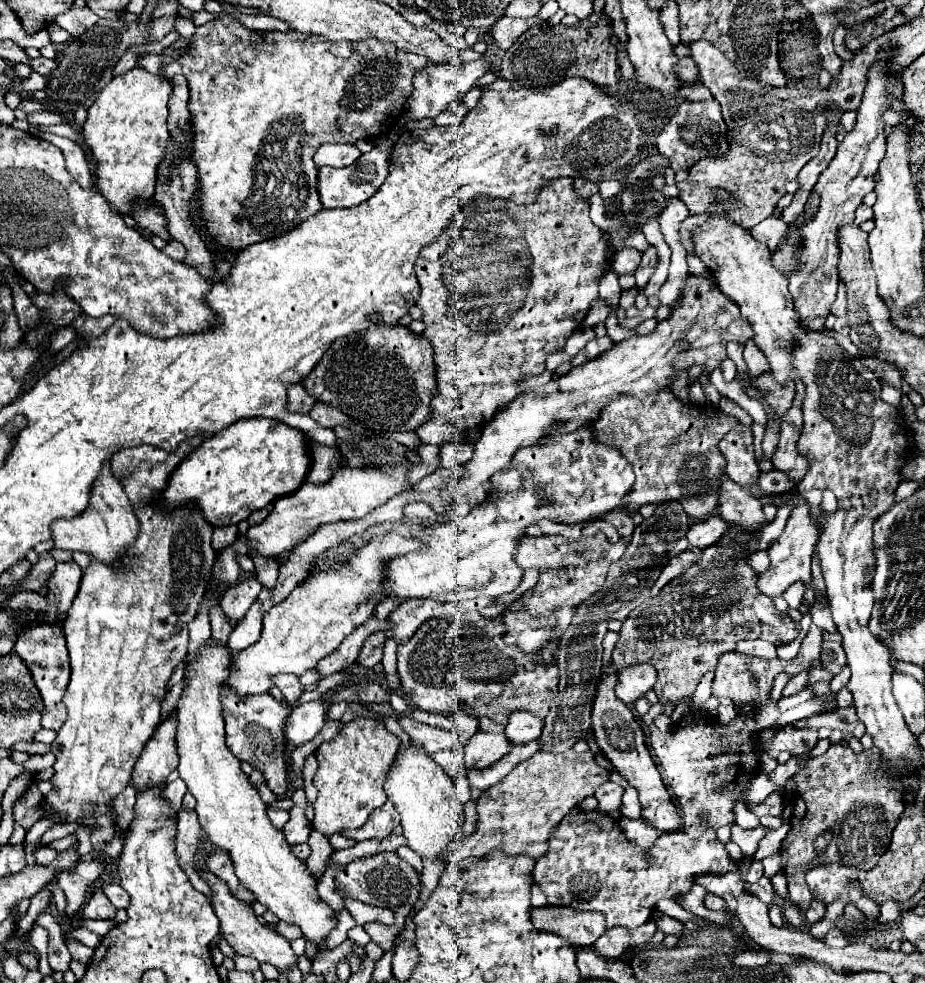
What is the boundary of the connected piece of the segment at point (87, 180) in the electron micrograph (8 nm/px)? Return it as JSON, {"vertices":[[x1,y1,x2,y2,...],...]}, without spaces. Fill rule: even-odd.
{"vertices":[[44,133,42,139,54,143,56,147,62,149,64,157,66,157,66,169,72,173,72,177,80,183,80,187,84,189,94,189,94,175,88,167,88,161,86,161,86,155,82,151,82,147,66,137,58,137,58,135,52,135,52,133]]}

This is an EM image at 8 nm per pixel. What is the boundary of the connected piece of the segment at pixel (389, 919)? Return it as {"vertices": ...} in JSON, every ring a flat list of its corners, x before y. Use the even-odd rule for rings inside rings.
{"vertices":[[344,897,344,907,352,913,352,917,356,919,358,925,364,925,368,921,384,921,386,925,394,923,394,913,390,909,366,905,366,903,352,899,352,897]]}

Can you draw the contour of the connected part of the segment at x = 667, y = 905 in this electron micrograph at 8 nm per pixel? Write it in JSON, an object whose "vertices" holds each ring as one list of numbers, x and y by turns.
{"vertices":[[663,899,659,901,656,905,656,909,683,923,695,918,692,913,680,907,680,905,674,899]]}

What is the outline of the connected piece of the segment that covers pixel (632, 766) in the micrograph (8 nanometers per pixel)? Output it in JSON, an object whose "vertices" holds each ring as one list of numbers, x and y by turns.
{"vertices":[[604,665,602,667,602,675,598,679,596,685,596,699,594,699,594,707,592,707,592,733,594,739,598,743,598,747,602,749,602,753,608,757,608,761,614,765,614,769,632,785,638,789,640,793,640,803,642,803,642,817,650,821,650,825,662,833,662,831,674,831,682,827,680,815,676,805,672,803,666,785,660,777,660,771,654,763,654,759,648,753,646,741,644,741,644,733,636,721,636,715,632,713,632,709,628,705,624,705,616,695,614,695,614,687,616,687,616,677,618,671,612,665]]}

